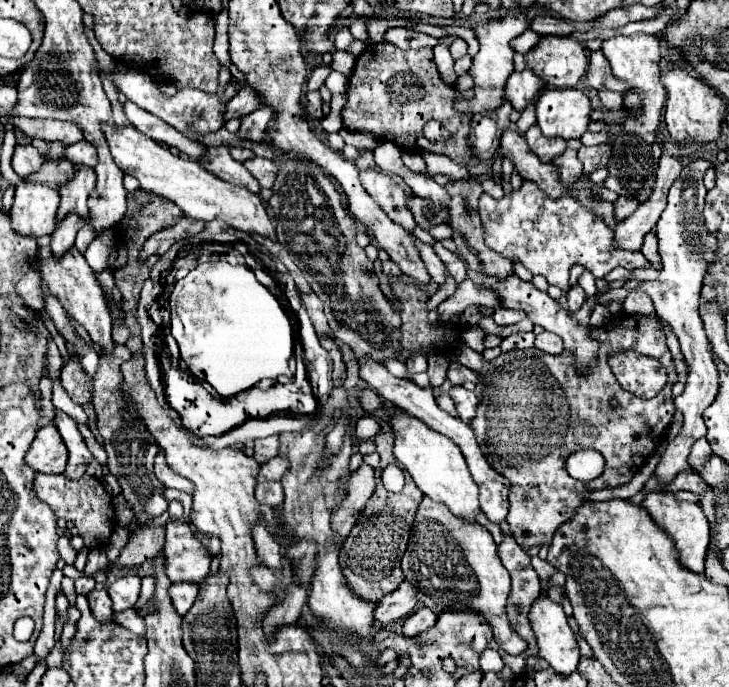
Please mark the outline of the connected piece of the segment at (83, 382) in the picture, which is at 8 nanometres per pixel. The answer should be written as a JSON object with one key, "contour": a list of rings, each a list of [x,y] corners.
{"contour":[[[74,359],[66,361],[66,365],[62,367],[60,383],[66,389],[66,393],[72,397],[74,403],[88,405],[92,401],[90,379],[88,379],[88,375],[84,373],[84,369],[82,369],[82,365],[78,361],[74,361]]]}

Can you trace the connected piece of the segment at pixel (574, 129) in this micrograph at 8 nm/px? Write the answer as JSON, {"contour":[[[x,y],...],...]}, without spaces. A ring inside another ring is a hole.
{"contour":[[[548,89],[536,101],[536,119],[546,137],[580,139],[590,113],[590,99],[580,89]]]}

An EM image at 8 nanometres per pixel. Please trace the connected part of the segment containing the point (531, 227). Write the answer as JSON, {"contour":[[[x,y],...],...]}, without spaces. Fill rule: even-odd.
{"contour":[[[524,181],[520,189],[506,193],[500,201],[492,199],[488,193],[484,193],[480,197],[480,219],[482,219],[482,229],[486,235],[486,245],[500,253],[502,257],[510,259],[512,263],[520,261],[526,269],[530,269],[532,273],[540,273],[542,277],[546,277],[546,281],[550,285],[558,285],[560,289],[568,291],[568,271],[572,265],[584,265],[596,279],[602,279],[606,273],[610,273],[614,267],[624,267],[624,269],[640,269],[646,267],[648,261],[640,251],[626,251],[626,249],[618,249],[614,247],[614,233],[602,223],[598,221],[598,217],[590,215],[582,203],[578,203],[572,197],[562,197],[562,199],[550,199],[544,191],[540,191],[540,187],[536,187],[530,181]]]}

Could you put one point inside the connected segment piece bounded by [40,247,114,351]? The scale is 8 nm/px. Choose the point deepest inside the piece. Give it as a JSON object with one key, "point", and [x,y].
{"point":[70,279]}

